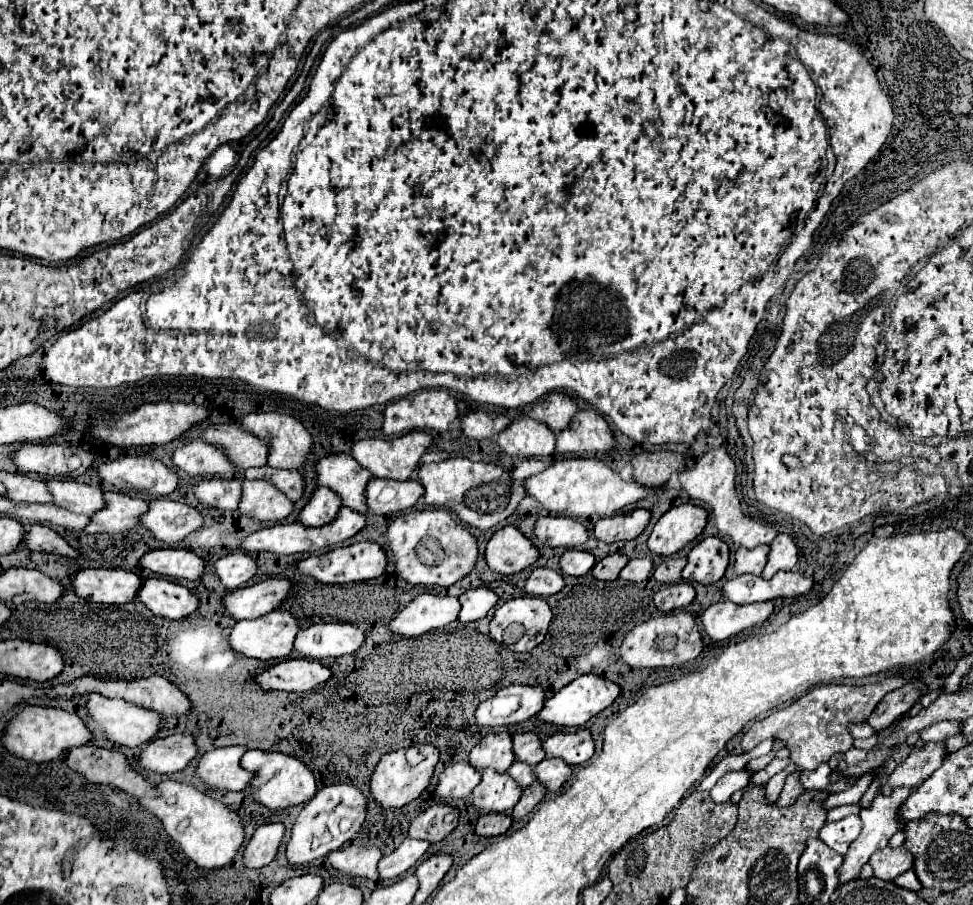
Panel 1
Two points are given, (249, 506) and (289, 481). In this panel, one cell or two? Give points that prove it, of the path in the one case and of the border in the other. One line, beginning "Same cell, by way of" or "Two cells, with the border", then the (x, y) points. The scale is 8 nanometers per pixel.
Two cells, with the border (245, 479), (250, 481), (257, 478), (269, 479), (294, 503)

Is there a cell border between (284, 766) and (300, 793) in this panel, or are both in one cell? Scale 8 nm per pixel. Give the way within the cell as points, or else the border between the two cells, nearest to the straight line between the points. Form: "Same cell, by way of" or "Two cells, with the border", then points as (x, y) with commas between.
Same cell, by way of (285, 781)

